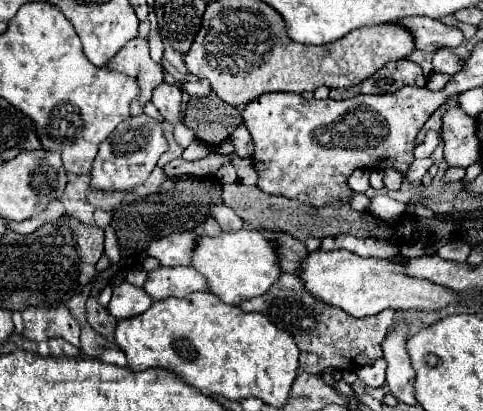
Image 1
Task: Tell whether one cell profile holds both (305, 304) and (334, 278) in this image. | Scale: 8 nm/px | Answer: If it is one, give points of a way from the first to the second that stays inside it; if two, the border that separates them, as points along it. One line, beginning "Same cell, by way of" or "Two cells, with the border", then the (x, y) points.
Two cells, with the border (297, 274), (297, 277), (301, 280), (301, 285), (318, 300), (340, 308), (340, 310), (347, 312), (354, 318), (365, 318), (375, 315)

